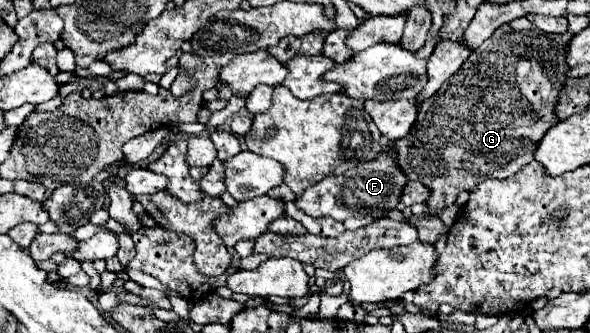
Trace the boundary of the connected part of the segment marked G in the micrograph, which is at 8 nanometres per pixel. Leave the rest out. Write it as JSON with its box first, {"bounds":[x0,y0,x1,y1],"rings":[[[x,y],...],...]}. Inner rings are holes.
{"bounds":[392,18,574,244],"rings":[[[518,18],[518,20],[514,20],[514,22],[508,22],[508,24],[500,26],[482,46],[478,46],[478,48],[472,52],[472,56],[462,64],[460,72],[456,72],[454,76],[450,76],[448,82],[440,88],[440,92],[436,92],[434,96],[426,98],[426,100],[420,104],[420,108],[418,108],[418,118],[416,118],[416,124],[412,126],[412,132],[410,132],[406,138],[396,140],[396,144],[392,144],[392,146],[396,148],[400,166],[404,168],[404,172],[408,172],[408,178],[426,184],[426,186],[430,188],[430,192],[432,192],[432,196],[428,198],[430,210],[428,210],[426,214],[422,214],[422,216],[412,216],[412,218],[410,218],[410,224],[420,232],[420,238],[418,238],[418,240],[420,240],[422,244],[436,244],[436,242],[440,240],[440,236],[446,232],[444,223],[439,220],[438,217],[433,216],[435,216],[434,214],[438,212],[438,210],[442,210],[442,208],[454,204],[454,202],[456,202],[456,196],[458,196],[460,192],[464,192],[464,190],[466,190],[466,192],[476,190],[476,186],[478,186],[480,182],[484,182],[486,178],[508,178],[508,176],[516,174],[522,166],[526,166],[526,164],[530,164],[530,162],[534,160],[536,146],[540,144],[540,140],[544,138],[544,134],[548,132],[548,128],[560,122],[558,116],[556,116],[556,106],[558,106],[558,96],[560,96],[562,88],[564,88],[566,82],[568,82],[570,66],[566,64],[566,50],[568,50],[566,44],[572,40],[572,36],[574,36],[574,34],[570,34],[570,32],[566,32],[566,34],[546,34],[546,32],[540,32],[540,28],[536,28],[528,18]]]}

